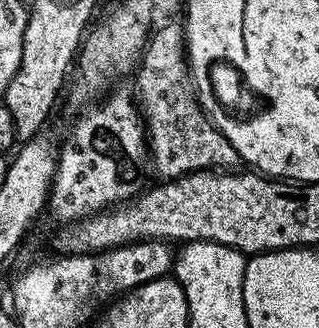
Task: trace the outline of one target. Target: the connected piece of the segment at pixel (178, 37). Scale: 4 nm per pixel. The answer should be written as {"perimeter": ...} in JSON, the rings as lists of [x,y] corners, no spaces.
{"perimeter":[[[183,26],[159,27],[149,34],[134,71],[134,98],[144,117],[151,166],[156,166],[164,181],[195,171],[235,172],[242,163],[239,153],[200,106],[188,65]]]}

